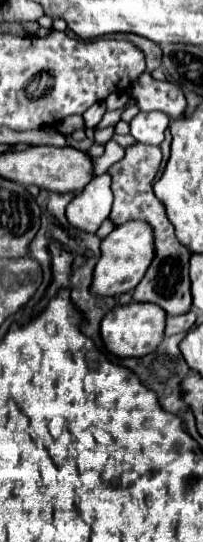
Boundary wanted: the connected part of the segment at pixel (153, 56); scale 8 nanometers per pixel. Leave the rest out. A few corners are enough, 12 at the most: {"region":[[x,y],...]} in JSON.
{"region":[[127,35],[125,41],[141,47],[147,71],[161,67],[161,47],[149,39]]}

